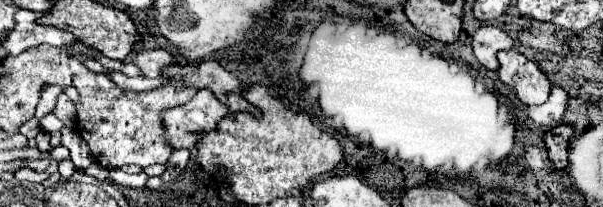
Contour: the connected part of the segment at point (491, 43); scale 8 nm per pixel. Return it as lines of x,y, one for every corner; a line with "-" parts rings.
483,24
473,34
473,54
487,70
497,70
497,52
501,48
511,48
513,40
497,26

